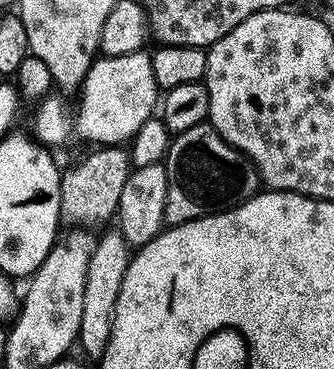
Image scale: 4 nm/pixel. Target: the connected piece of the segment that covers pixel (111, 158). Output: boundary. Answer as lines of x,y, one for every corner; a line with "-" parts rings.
100,146
95,150
92,150
92,153
89,156
84,156
81,158
77,164
72,164
67,169
66,167
60,173
60,219
65,225
71,226
73,229
80,230
85,226
92,226
88,224
104,224
108,219
115,217
117,215
116,207
118,202
122,198
122,186
126,186
126,178
132,173
132,158
129,152
129,149
124,146

